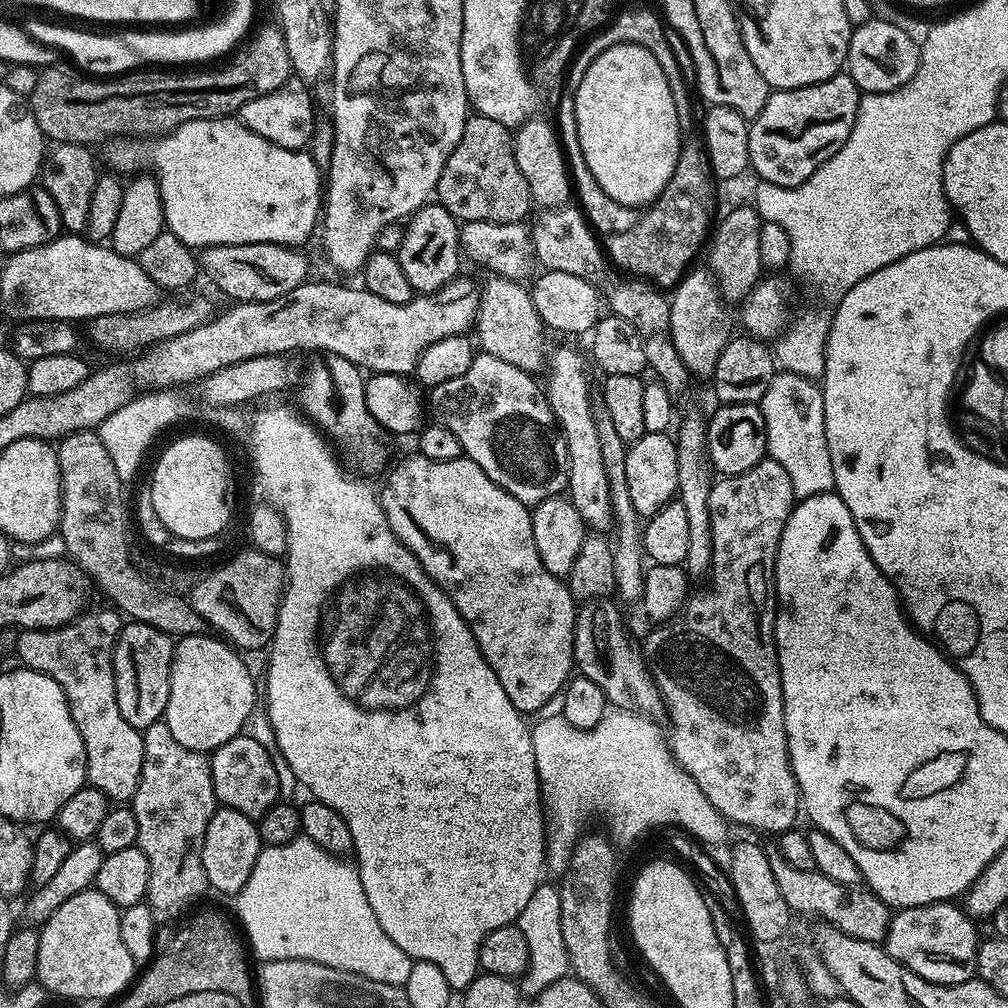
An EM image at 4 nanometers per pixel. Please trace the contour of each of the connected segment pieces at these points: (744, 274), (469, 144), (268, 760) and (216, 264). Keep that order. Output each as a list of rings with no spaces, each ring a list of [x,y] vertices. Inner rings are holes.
[[[751,206],[733,210],[730,214],[719,217],[718,223],[720,225],[717,226],[716,233],[713,231],[710,236],[712,245],[708,248],[707,267],[721,297],[728,302],[742,302],[762,279],[758,254],[758,234],[762,221],[755,207]]]
[[[479,114],[469,115],[464,123],[462,138],[450,154],[438,178],[435,199],[458,222],[498,222],[519,224],[524,215],[534,208],[532,195],[518,170],[514,154],[514,136],[509,125],[494,122]]]
[[[248,735],[230,738],[230,742],[211,753],[212,781],[216,799],[223,807],[238,810],[238,814],[246,814],[251,820],[259,821],[281,799],[280,772],[267,746]]]
[[[210,244],[207,247],[201,247],[198,252],[198,268],[201,273],[204,272],[212,279],[212,284],[224,296],[229,296],[229,301],[239,302],[241,304],[249,304],[250,302],[266,302],[278,298],[282,294],[286,294],[290,290],[294,290],[299,284],[305,283],[309,279],[308,276],[308,260],[303,256],[303,251],[297,250],[292,246],[282,244]]]

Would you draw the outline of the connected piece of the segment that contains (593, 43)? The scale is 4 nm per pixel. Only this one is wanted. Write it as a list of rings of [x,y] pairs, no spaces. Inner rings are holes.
[[[636,8],[633,12],[624,12],[621,16],[614,17],[612,25],[609,28],[602,29],[603,27],[601,27],[595,34],[589,35],[583,41],[579,51],[573,55],[562,81],[563,87],[568,90],[561,91],[558,99],[555,101],[555,104],[557,103],[556,120],[554,119],[555,127],[558,129],[560,144],[564,147],[564,159],[567,160],[569,167],[574,164],[586,164],[586,158],[582,154],[580,143],[578,142],[578,130],[576,129],[576,93],[572,90],[578,86],[578,82],[582,82],[582,74],[586,74],[590,62],[594,62],[594,58],[598,58],[598,54],[602,54],[602,50],[610,50],[610,46],[637,44],[644,48],[652,42],[650,36],[656,34],[656,28],[665,27],[665,21],[659,15],[655,16],[650,9]]]

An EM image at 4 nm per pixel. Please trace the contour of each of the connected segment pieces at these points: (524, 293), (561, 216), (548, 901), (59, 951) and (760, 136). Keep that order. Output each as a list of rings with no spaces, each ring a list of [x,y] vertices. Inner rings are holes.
[[[492,278],[489,281],[480,288],[480,308],[476,311],[474,333],[479,351],[486,356],[502,358],[502,362],[510,362],[510,366],[518,366],[523,372],[539,373],[539,368],[546,364],[546,329],[542,318],[538,318],[538,310],[534,310],[531,291],[515,280]]]
[[[565,206],[545,209],[539,214],[534,226],[531,225],[530,235],[533,255],[545,271],[572,274],[587,280],[601,274],[606,265],[604,250],[580,209]]]
[[[542,882],[536,887],[534,894],[526,902],[525,909],[519,915],[516,925],[525,935],[530,951],[528,970],[519,979],[518,987],[523,997],[531,998],[554,982],[565,979],[570,972],[569,956],[566,954],[566,946],[562,937],[559,889],[555,885],[548,885],[548,882]]]
[[[89,890],[74,894],[58,910],[54,910],[52,917],[39,929],[40,945],[38,946],[38,966],[36,980],[45,993],[65,996],[68,1000],[108,1000],[119,997],[133,983],[137,975],[138,966],[126,951],[122,943],[120,929],[121,909],[116,907],[106,894]]]
[[[837,74],[801,88],[769,91],[766,106],[762,106],[748,130],[751,170],[760,180],[787,188],[806,182],[850,138],[861,95],[860,87],[847,74]]]

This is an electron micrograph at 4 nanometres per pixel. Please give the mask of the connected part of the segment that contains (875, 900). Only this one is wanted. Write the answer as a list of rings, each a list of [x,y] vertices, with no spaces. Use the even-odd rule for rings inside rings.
[[[775,843],[763,845],[766,862],[770,862],[770,870],[774,870],[774,882],[778,882],[778,890],[782,890],[782,898],[786,898],[793,913],[821,912],[823,919],[832,927],[850,934],[850,938],[858,938],[862,942],[880,944],[887,941],[888,927],[894,915],[893,909],[882,902],[876,893],[864,886],[853,886],[834,882],[834,878],[826,878],[821,872],[810,870],[794,870],[784,861],[779,847]]]

